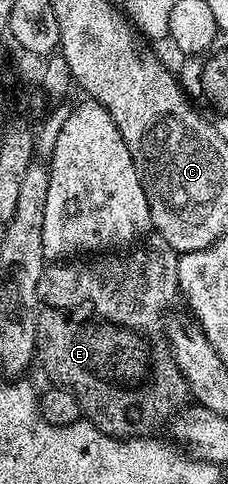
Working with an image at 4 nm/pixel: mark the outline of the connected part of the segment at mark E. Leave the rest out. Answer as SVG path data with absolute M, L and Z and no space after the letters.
M155 231L141 236L131 247L123 251L108 251L103 255L93 256L91 259L65 259L59 263L45 264L42 271L42 279L38 279L38 291L36 292L36 356L38 365L41 365L55 384L61 389L69 389L78 399L81 414L98 431L117 439L127 439L129 437L147 437L155 434L155 429L165 428L166 423L185 408L190 394L186 379L182 379L182 371L172 358L172 349L168 345L168 337L164 334L166 324L166 314L168 308L175 303L176 297L181 296L180 284L178 283L178 254L162 235Z

